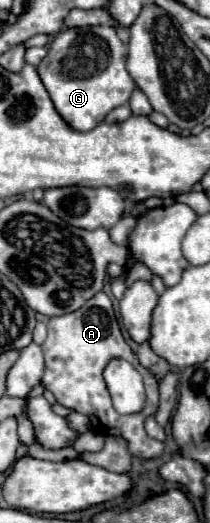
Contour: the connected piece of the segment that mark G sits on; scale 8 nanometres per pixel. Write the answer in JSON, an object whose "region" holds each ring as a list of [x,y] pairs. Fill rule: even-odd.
{"region":[[[113,25],[65,29],[51,43],[47,57],[37,65],[37,73],[63,121],[75,131],[91,131],[105,115],[125,105],[135,89],[127,73],[127,47],[117,37]]]}

